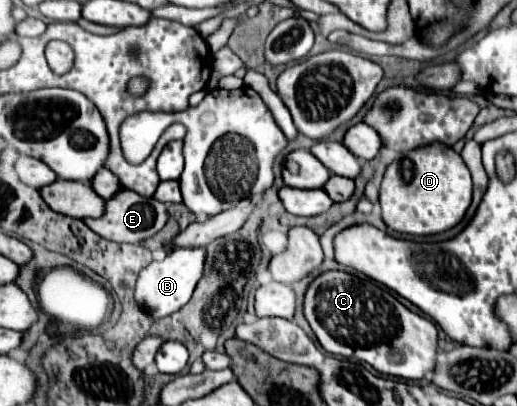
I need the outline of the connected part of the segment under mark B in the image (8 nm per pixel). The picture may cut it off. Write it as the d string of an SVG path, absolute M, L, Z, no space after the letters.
M175 248L175 250L171 250L165 256L165 260L159 260L159 262L155 260L139 272L139 278L135 284L135 302L155 320L181 310L189 302L189 298L201 278L203 264L205 264L205 248Z

